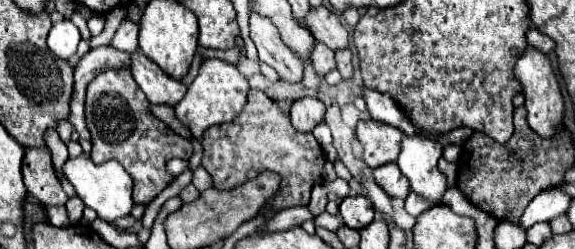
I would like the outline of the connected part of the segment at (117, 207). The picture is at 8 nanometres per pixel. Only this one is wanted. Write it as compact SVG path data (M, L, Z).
M80 153L78 157L68 157L62 167L66 179L74 187L76 195L84 201L86 207L94 209L100 219L114 223L118 217L130 215L130 209L134 205L132 201L132 177L118 165L118 161L106 161L100 165L94 165L92 159L86 153Z

